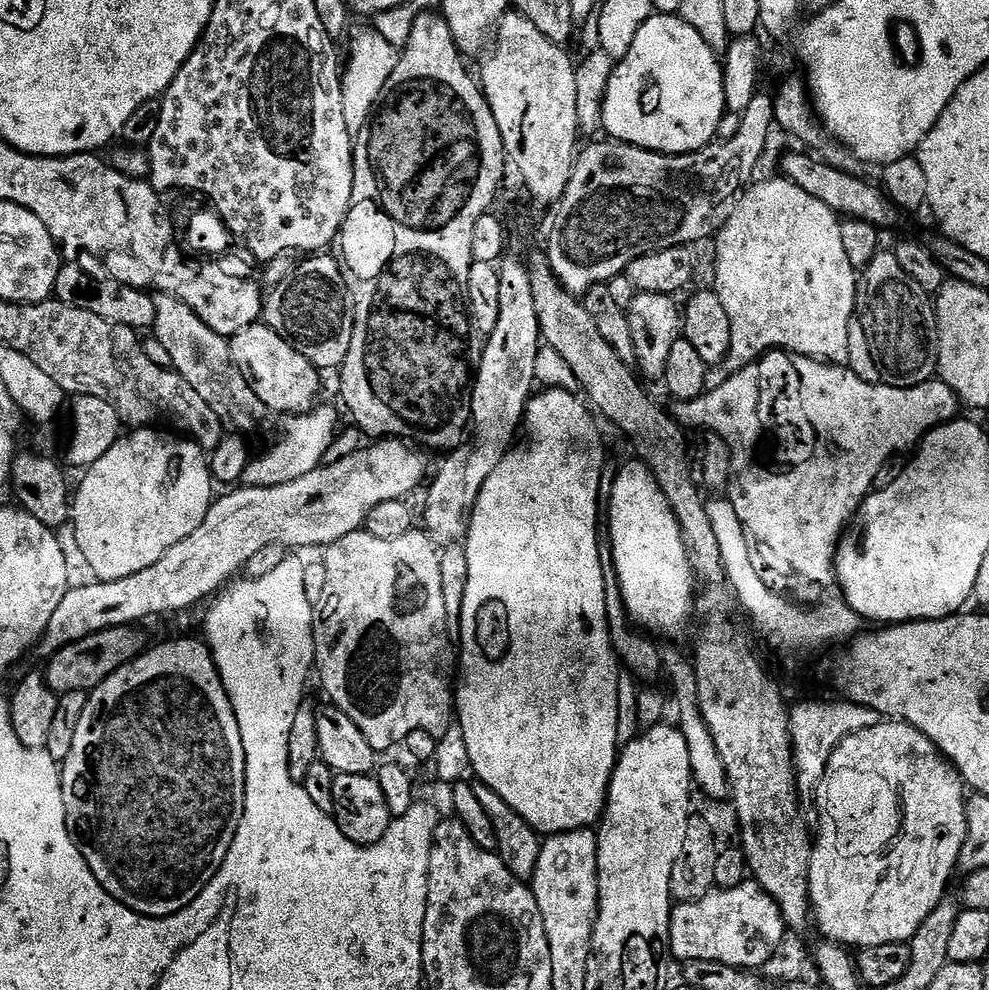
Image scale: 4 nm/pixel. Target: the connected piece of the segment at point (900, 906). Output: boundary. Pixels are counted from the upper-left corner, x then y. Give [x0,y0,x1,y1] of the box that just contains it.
[808,719,968,950]

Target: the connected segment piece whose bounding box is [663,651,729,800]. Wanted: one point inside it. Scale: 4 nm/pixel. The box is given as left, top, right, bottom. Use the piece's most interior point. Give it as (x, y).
(708, 773)

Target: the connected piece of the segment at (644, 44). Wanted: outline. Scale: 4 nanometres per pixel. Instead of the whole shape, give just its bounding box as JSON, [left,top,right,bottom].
[601,15,724,156]

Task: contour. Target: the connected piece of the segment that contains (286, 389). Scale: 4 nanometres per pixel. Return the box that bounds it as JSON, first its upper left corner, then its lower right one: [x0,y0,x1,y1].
[231,322,321,414]

